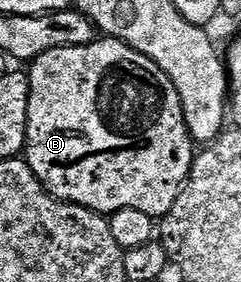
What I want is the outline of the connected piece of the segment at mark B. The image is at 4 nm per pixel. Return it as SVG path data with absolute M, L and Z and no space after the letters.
M98 37L88 45L52 49L36 57L29 64L28 74L30 76L30 109L24 158L26 164L32 169L32 173L36 173L38 180L44 184L54 198L87 207L107 217L124 209L136 209L140 213L148 213L155 217L161 217L170 212L172 205L176 205L176 197L182 192L182 186L186 184L186 178L190 176L190 166L194 163L196 144L190 138L190 130L187 129L184 121L180 93L176 93L170 78L151 59L144 57L120 39Z

